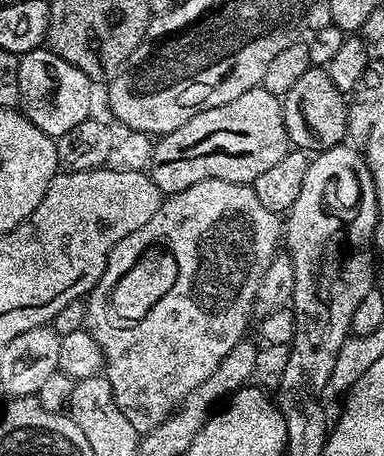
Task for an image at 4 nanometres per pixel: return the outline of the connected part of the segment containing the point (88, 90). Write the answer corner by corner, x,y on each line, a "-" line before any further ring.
48,46
31,50
19,59
20,111
48,136
59,137
84,120
90,119
93,88
94,81
89,80
83,70
59,58
59,54
52,52

